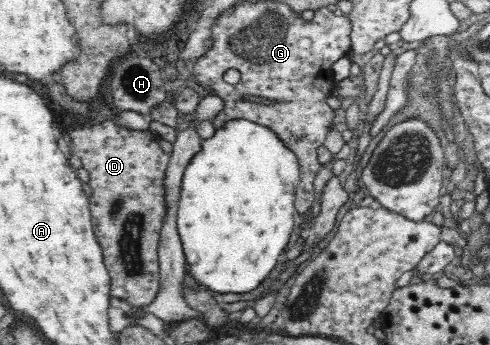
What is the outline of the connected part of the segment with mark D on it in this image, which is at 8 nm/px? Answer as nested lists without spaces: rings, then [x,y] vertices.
[[[110,119],[100,121],[94,126],[85,126],[71,131],[72,151],[82,161],[82,166],[89,172],[92,194],[89,197],[91,225],[96,242],[101,246],[103,261],[110,275],[109,293],[112,297],[128,300],[134,306],[152,304],[160,290],[159,240],[162,217],[164,216],[163,178],[169,154],[158,146],[160,140],[148,129],[124,129]]]

